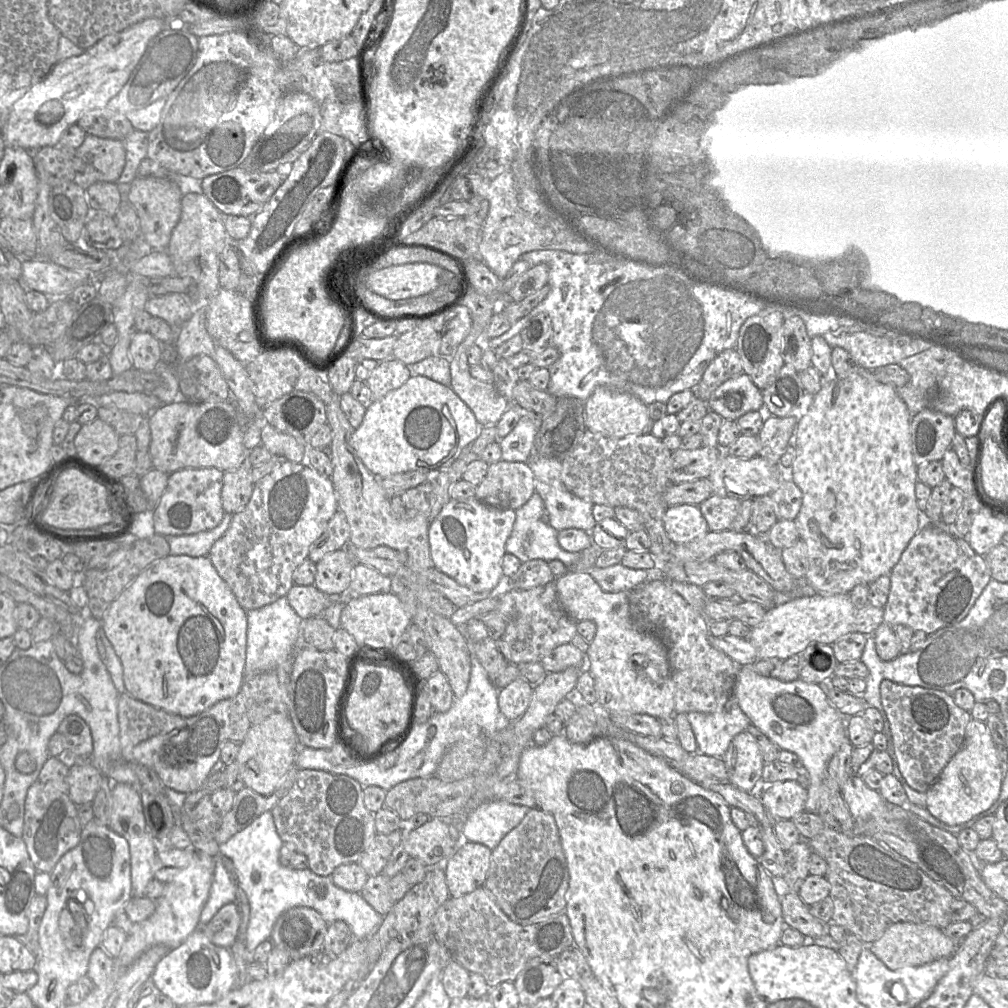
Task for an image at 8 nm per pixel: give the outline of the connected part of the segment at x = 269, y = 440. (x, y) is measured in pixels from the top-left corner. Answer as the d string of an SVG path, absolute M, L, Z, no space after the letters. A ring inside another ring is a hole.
M269 424L261 430L261 444L272 456L282 456L299 464L304 459L306 443L299 443L294 437L278 431Z

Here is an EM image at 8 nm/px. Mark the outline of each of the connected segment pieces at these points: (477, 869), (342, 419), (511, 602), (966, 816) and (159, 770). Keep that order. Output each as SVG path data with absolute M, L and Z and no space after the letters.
M461 841L455 853L444 863L446 883L452 897L460 897L485 886L492 850L483 844Z
M332 391L332 399L326 405L327 423L332 430L331 463L333 467L330 477L334 486L338 510L342 511L350 526L349 543L366 550L380 546L403 551L408 556L408 567L413 571L424 571L434 567L428 531L429 515L418 513L411 519L398 519L391 513L391 499L386 495L375 477L363 464L350 446L350 438L354 428L340 406L340 396Z
M554 582L526 590L509 590L499 597L495 611L505 622L500 649L511 664L540 662L556 647L570 643L577 624L562 608Z
M972 719L966 727L961 749L926 792L926 809L947 825L965 823L993 805L1000 795L1002 781L1003 767L991 734L985 722Z
M240 692L235 697L219 701L206 711L191 717L168 713L123 693L118 701L118 722L123 759L130 764L138 763L153 769L167 788L184 794L199 790L211 774L213 766L220 760L223 745L226 742L240 744L252 726Z

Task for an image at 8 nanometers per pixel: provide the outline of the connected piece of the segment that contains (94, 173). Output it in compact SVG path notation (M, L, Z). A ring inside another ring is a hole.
M87 134L76 152L85 163L83 172L76 172L73 179L77 185L86 190L95 182L118 181L126 160L123 140Z

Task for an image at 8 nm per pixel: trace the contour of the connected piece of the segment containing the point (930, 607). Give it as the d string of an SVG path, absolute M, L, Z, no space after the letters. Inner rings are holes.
M927 521L910 540L889 576L890 591L883 607L883 622L892 627L905 625L914 632L923 631L928 635L963 620L992 579L985 557L977 554L965 537L957 537Z

